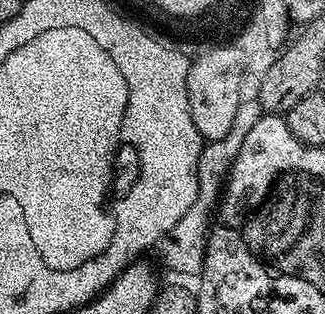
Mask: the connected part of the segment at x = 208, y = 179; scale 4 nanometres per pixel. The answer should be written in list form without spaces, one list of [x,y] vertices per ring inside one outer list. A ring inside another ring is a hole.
[[[248,98],[234,114],[233,125],[230,126],[229,133],[226,133],[225,137],[220,140],[204,142],[203,152],[197,163],[197,201],[193,201],[188,212],[181,217],[180,221],[177,221],[159,247],[164,263],[171,270],[183,275],[192,275],[192,277],[202,272],[211,222],[221,197],[224,179],[231,168],[231,162],[235,160],[242,143],[245,142],[249,129],[257,125],[257,121],[263,114],[265,112],[258,98]]]

